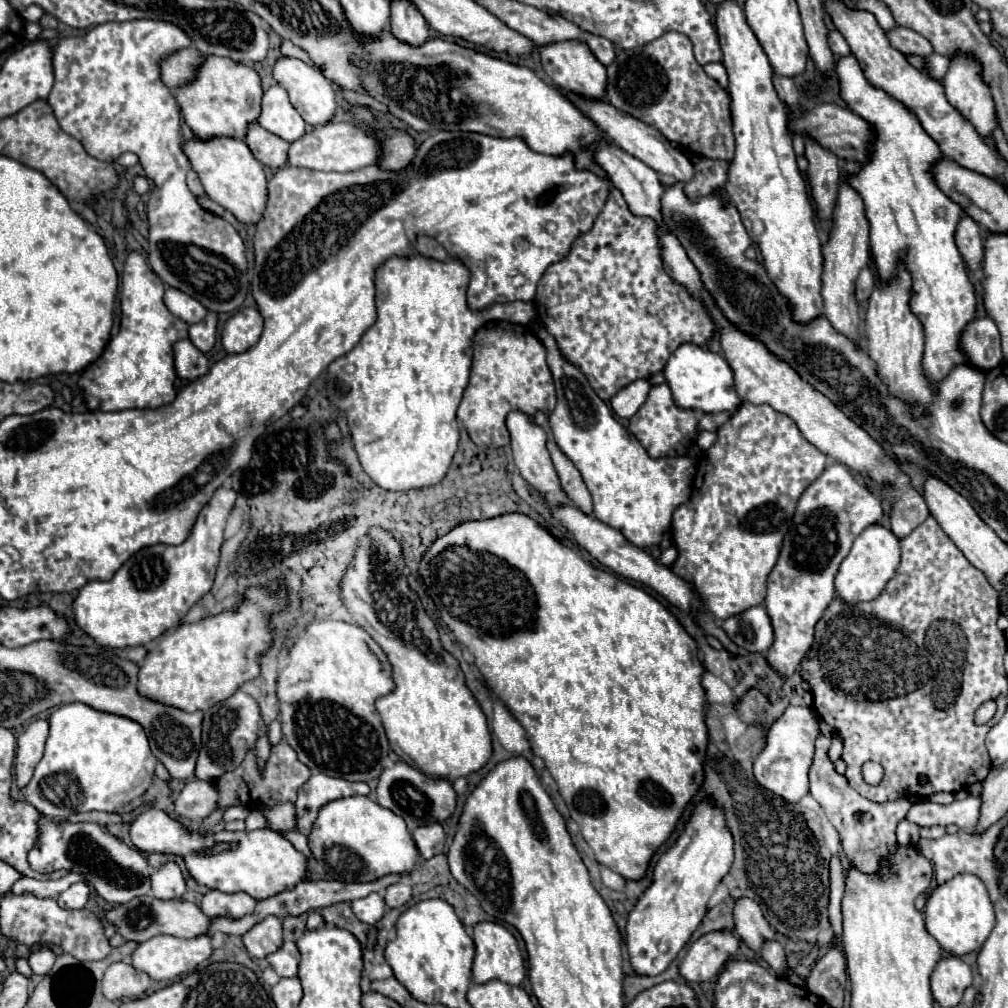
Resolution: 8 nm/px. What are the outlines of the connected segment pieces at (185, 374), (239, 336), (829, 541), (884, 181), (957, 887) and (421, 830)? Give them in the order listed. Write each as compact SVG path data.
M187 338L175 344L175 372L179 378L197 380L205 376L209 370L209 362L203 352L199 352Z
M241 308L233 314L223 328L223 348L225 352L245 352L255 346L263 332L263 318L257 308Z
M845 464L827 466L801 494L793 516L795 528L791 528L783 540L779 560L769 574L765 596L765 610L775 630L775 642L767 652L767 660L781 676L791 676L811 648L815 624L835 596L833 580L853 540L867 526L881 522L883 516L881 500L859 484Z
M855 56L837 60L841 96L849 108L873 124L877 134L869 162L849 178L849 184L865 202L867 220L871 224L871 254L879 276L889 280L897 274L899 252L907 248L905 264L913 276L911 310L921 318L925 328L923 370L931 384L939 382L957 364L967 364L959 350L961 330L975 318L975 290L967 278L965 262L955 246L955 228L963 216L963 208L947 198L929 172L943 154L937 144L921 130L921 124L905 106L893 100L883 90L871 86Z
M957 874L943 886L937 886L929 894L923 914L927 932L939 942L943 950L953 956L963 956L979 950L995 926L995 912L989 900L989 892L985 884L973 874Z
M437 822L415 828L413 838L417 842L421 858L433 858L445 846L445 832L443 832L443 826L437 824Z

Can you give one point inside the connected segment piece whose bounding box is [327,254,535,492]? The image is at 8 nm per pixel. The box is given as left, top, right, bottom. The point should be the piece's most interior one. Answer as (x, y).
(400, 386)

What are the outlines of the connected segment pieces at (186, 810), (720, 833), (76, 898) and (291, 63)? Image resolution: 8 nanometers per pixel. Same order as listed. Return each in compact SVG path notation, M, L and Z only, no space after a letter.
M187 782L175 800L175 810L183 818L201 820L217 810L217 788L211 782Z
M699 802L677 842L659 858L653 884L639 898L627 918L625 946L631 972L661 974L687 944L693 930L707 912L707 900L733 862L733 836L725 826L725 816L711 802Z
M79 882L69 886L63 894L59 894L59 906L61 908L83 908L89 900L89 886Z
M281 58L275 64L273 78L289 92L293 108L303 116L303 120L307 124L323 126L323 124L329 124L333 120L333 116L337 112L337 100L333 96L333 88L329 84L329 80L319 70L315 70L313 66L297 60L297 58Z

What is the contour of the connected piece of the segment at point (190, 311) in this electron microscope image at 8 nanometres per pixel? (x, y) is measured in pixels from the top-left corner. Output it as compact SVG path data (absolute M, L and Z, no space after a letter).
M167 288L165 304L177 318L181 318L189 326L193 322L201 322L201 318L205 318L207 314L207 308L201 306L201 302L187 296L185 292L179 292L177 288Z

